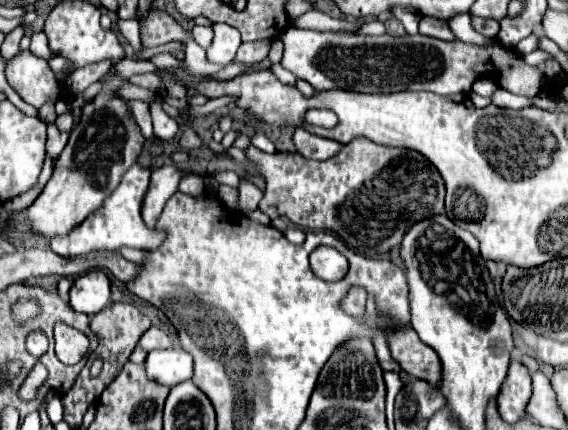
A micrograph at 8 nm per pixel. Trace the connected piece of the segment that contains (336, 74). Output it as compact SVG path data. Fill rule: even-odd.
M289 26L283 34L281 65L315 90L353 90L363 94L391 94L403 90L425 90L439 96L469 94L475 80L491 74L503 90L519 96L537 96L543 72L529 66L515 50L499 46L497 38L485 46L461 40L445 42L431 36L357 36L351 32L317 32ZM395 46L395 54L393 54ZM497 54L503 54L503 68L497 68Z

